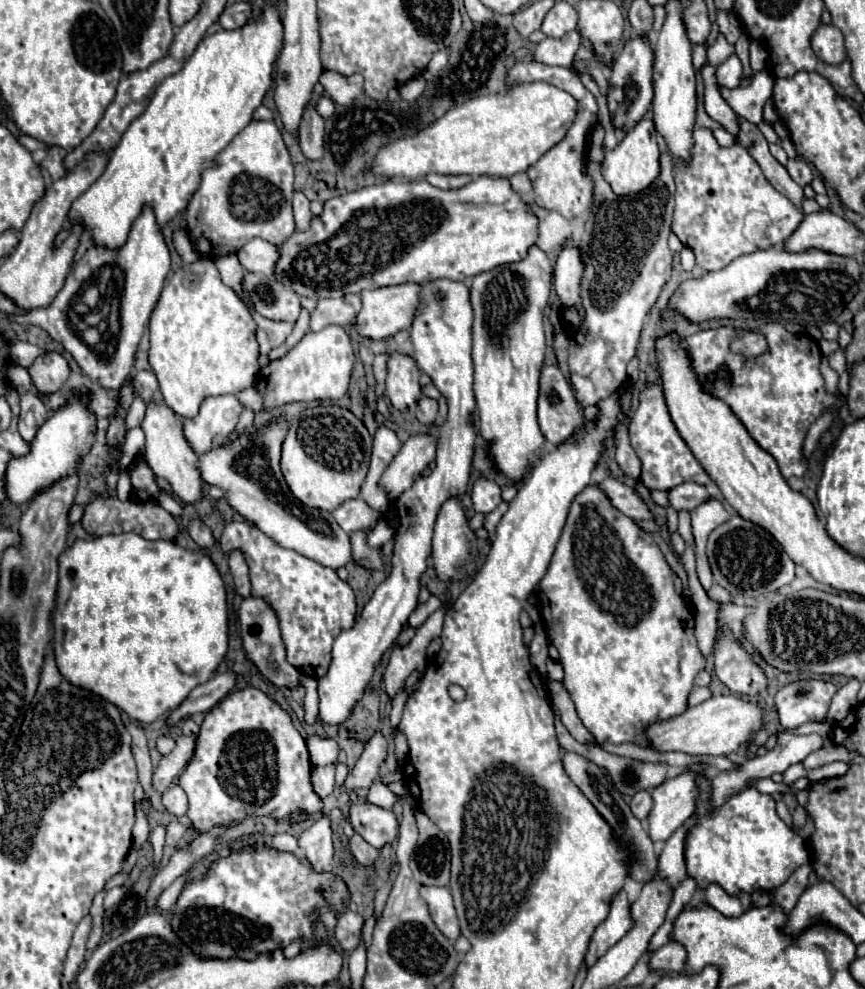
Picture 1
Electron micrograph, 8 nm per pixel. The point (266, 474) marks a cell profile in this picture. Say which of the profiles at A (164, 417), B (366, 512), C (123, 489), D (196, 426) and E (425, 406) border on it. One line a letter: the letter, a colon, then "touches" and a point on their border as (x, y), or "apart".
A: touches (198, 470)
B: touches (338, 523)
C: apart
D: touches (214, 447)
E: apart

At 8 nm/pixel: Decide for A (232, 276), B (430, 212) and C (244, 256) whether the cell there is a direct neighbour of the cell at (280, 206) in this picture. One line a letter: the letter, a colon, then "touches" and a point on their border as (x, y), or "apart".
A: touches (222, 254)
B: touches (288, 237)
C: touches (257, 237)

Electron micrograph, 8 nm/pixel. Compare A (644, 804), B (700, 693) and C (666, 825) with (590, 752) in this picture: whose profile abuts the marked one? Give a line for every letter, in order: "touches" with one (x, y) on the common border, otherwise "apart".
A: touches (638, 791)
B: apart
C: touches (659, 784)

